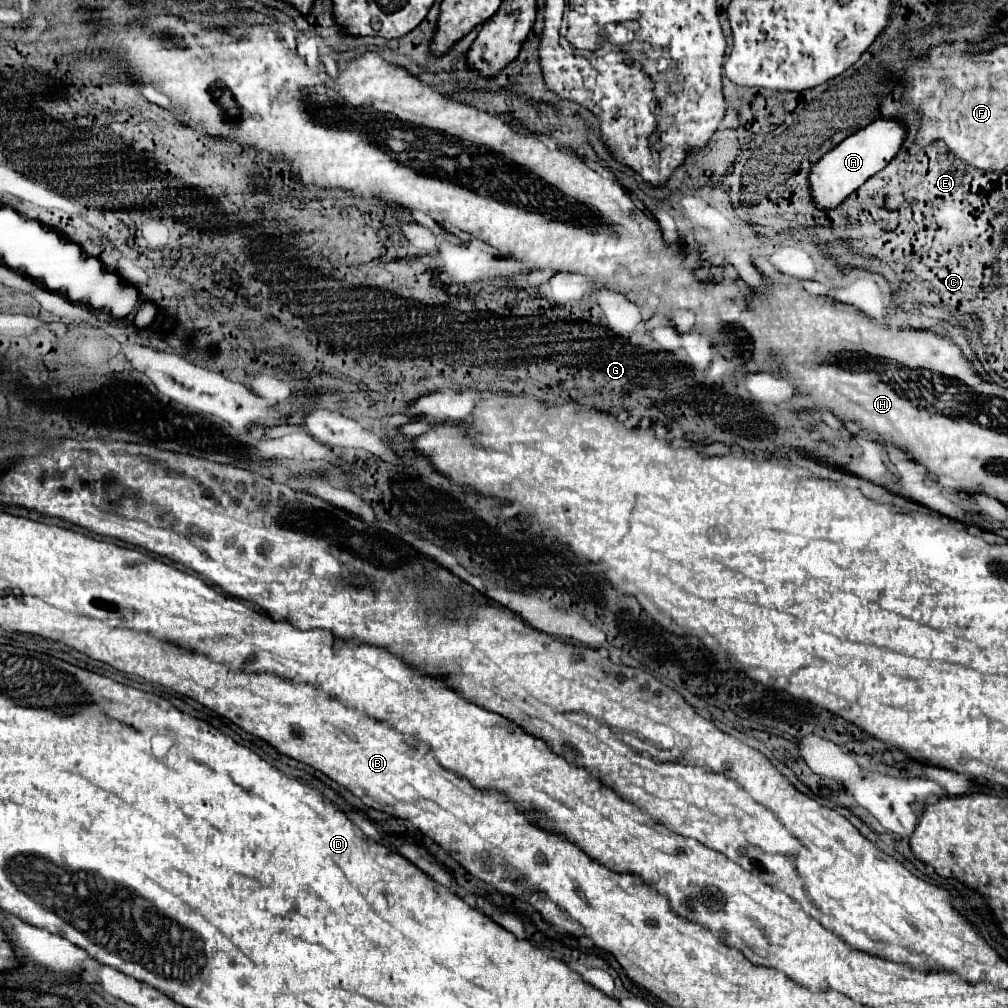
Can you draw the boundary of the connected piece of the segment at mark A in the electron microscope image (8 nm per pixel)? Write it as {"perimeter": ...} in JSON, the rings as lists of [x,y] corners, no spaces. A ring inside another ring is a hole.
{"perimeter":[[[879,119],[869,123],[867,127],[855,131],[849,135],[841,145],[837,145],[833,151],[821,157],[821,161],[811,169],[809,185],[813,189],[813,199],[821,209],[831,209],[845,199],[845,195],[851,195],[861,183],[865,183],[871,175],[879,173],[899,151],[901,143],[905,139],[905,131],[899,125],[899,121],[893,119]]]}

